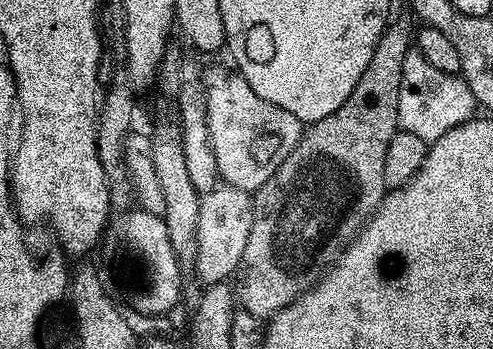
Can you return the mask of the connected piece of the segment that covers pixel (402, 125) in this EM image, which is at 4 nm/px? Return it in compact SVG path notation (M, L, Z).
M415 51L406 55L406 63L402 63L402 87L398 87L398 126L403 132L431 143L446 135L446 131L472 120L477 113L476 100L463 77L438 71L438 67L426 63Z

